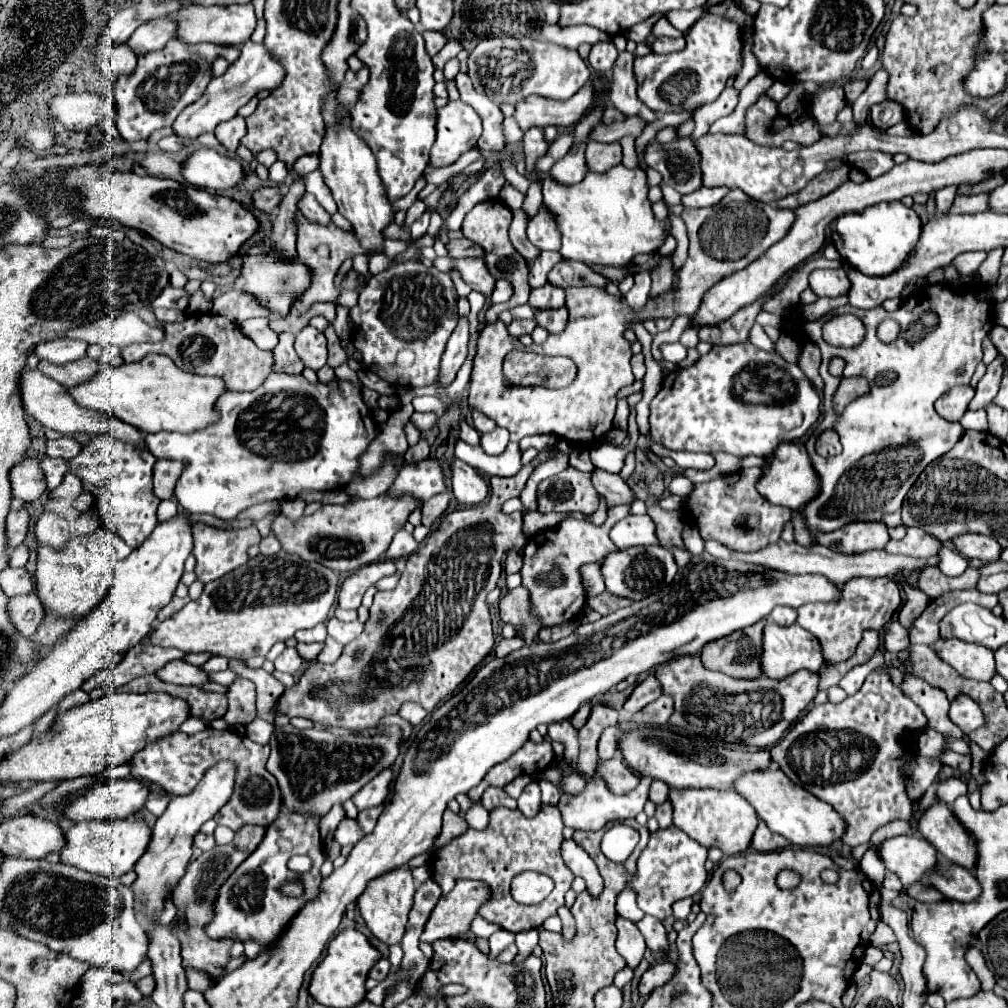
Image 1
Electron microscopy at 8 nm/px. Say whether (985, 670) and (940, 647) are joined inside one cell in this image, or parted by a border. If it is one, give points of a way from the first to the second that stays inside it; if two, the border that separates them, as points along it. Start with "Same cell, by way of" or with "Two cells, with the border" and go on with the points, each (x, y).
Same cell, by way of (961, 657)

